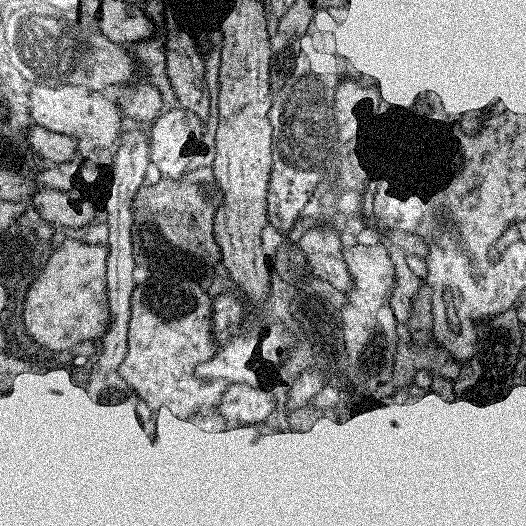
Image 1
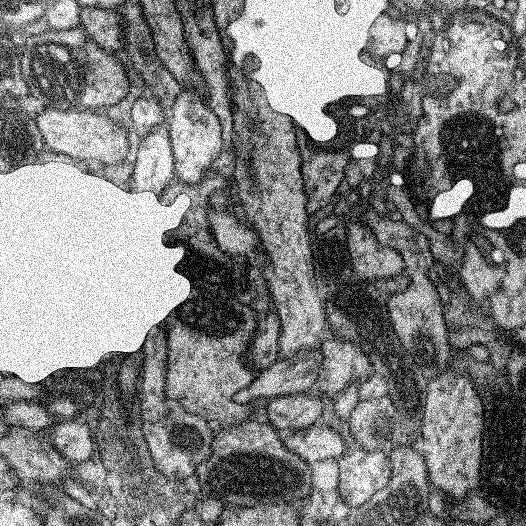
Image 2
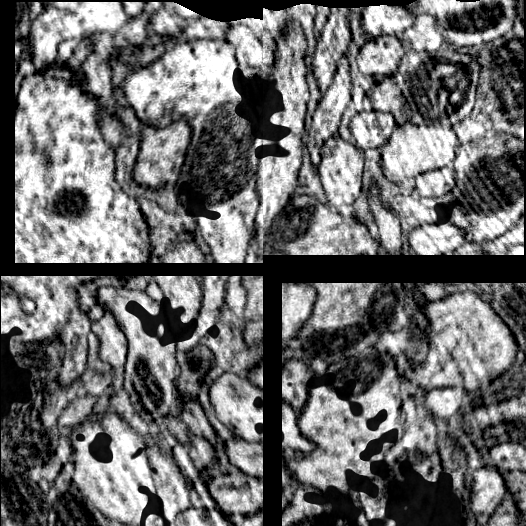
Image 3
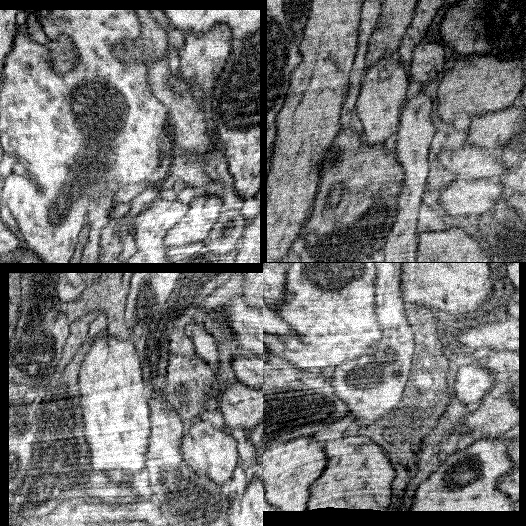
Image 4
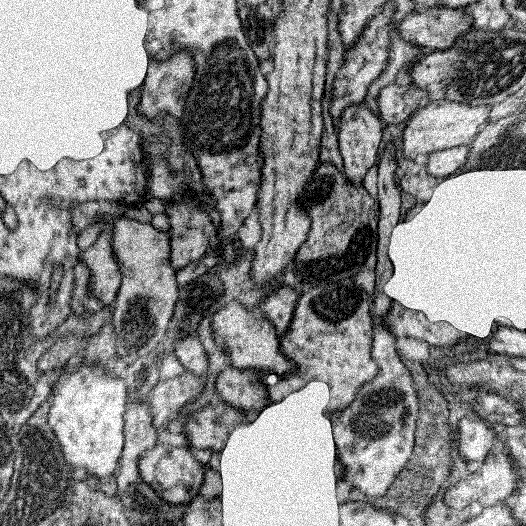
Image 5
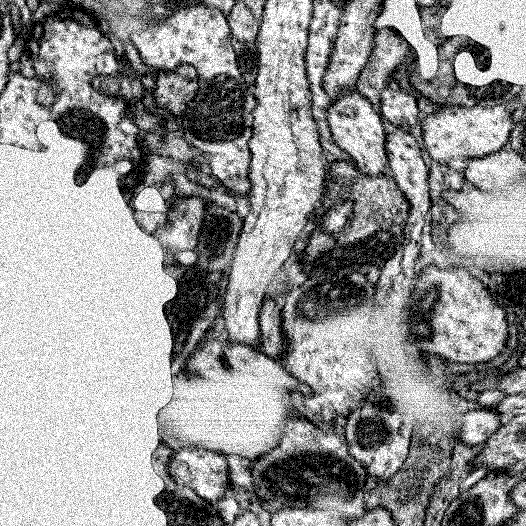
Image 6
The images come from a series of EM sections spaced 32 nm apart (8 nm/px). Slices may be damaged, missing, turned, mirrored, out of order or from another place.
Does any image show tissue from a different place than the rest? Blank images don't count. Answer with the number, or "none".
none

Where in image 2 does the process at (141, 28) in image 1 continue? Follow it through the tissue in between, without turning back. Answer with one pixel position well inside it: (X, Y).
(104, 27)

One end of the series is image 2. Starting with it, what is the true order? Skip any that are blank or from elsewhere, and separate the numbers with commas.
2, 6, 4, 1, 5, 3

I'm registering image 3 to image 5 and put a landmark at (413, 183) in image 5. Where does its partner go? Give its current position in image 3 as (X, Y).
(410, 205)

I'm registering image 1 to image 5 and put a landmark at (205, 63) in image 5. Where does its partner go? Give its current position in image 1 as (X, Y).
(326, 95)

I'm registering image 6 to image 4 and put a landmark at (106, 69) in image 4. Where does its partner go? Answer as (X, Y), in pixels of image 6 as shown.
(89, 100)

